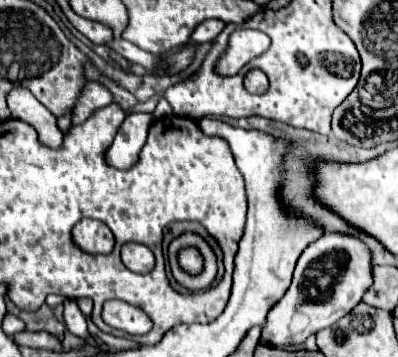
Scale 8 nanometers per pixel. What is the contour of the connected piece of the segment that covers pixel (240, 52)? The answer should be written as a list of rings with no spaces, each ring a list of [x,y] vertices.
[[[237,29],[229,39],[227,55],[223,55],[223,59],[219,61],[219,73],[233,75],[245,63],[267,51],[267,47],[269,47],[269,37],[263,31]]]

